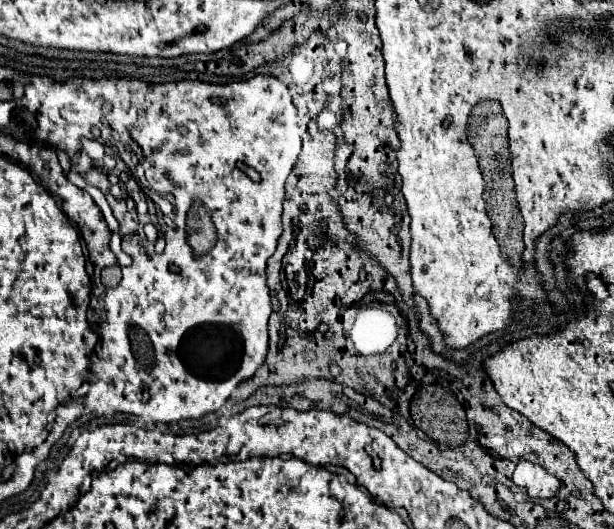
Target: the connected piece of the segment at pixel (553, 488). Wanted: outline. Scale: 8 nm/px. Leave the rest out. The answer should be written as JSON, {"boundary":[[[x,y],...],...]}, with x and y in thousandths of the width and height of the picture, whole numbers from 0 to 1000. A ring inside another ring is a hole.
{"boundary":[[[857,868],[844,871],[834,909],[837,917],[857,924],[857,932],[870,943],[896,943],[912,924],[912,909],[899,894]]]}

